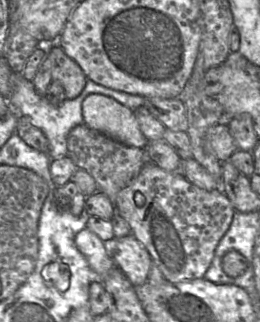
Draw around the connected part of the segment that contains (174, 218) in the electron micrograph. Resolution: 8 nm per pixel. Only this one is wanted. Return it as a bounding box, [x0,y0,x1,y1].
[114,161,235,283]

